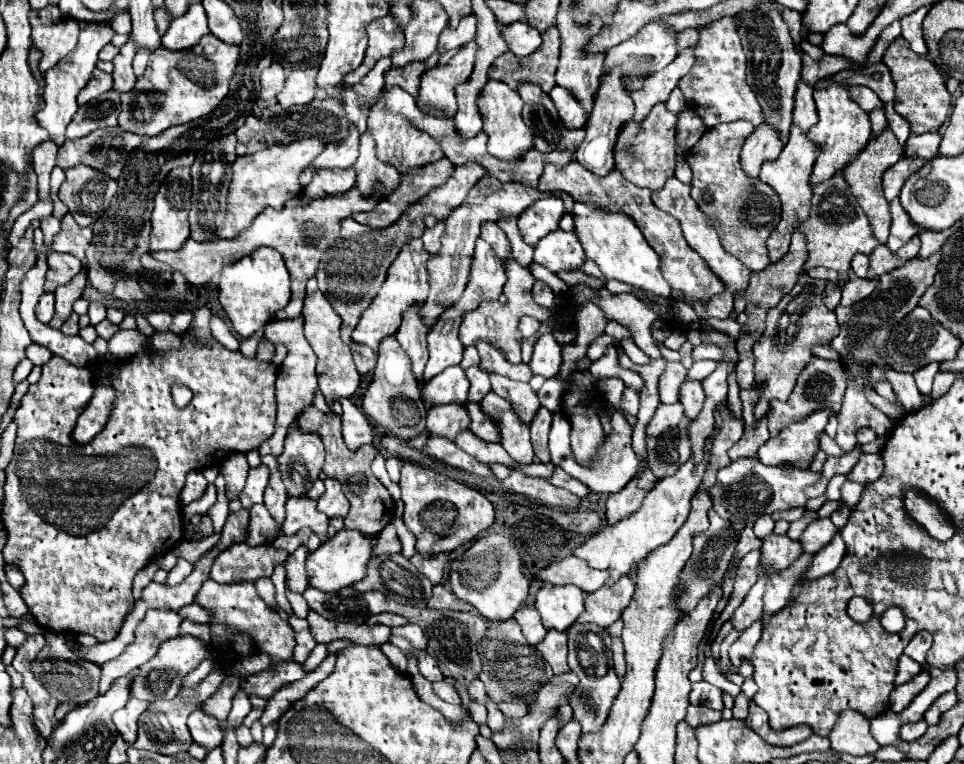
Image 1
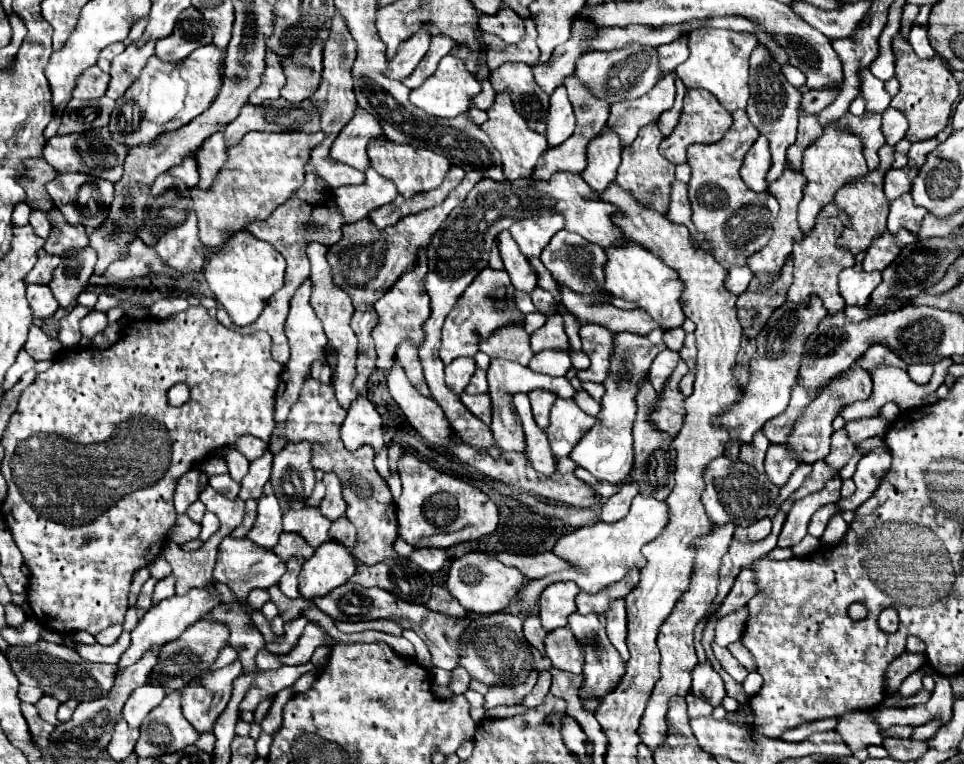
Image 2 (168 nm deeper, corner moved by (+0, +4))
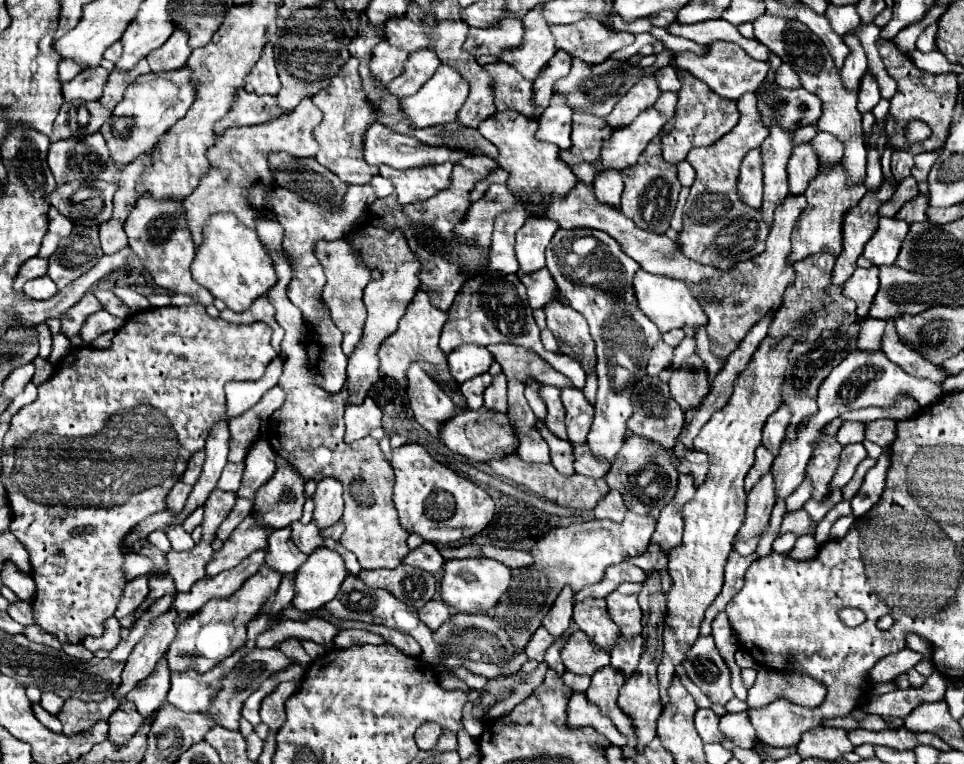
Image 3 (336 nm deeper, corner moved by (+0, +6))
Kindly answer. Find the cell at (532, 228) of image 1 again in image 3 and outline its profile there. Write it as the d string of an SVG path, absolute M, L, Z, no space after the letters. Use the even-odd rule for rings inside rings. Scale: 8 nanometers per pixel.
M528 218L516 234L516 256L520 272L532 274L544 268L544 250L550 244L558 224L550 218Z

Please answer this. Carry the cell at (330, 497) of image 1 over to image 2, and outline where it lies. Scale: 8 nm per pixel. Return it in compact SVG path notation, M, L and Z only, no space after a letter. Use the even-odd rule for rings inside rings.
M324 474L322 482L326 484L326 496L320 502L320 512L328 518L328 520L336 520L340 516L344 516L346 512L346 502L342 498L342 488L340 488L340 480L336 478L336 474Z

